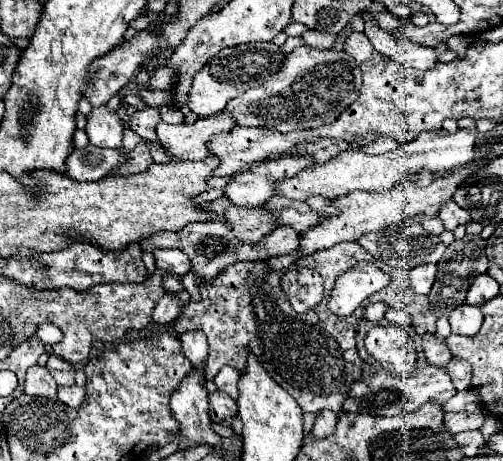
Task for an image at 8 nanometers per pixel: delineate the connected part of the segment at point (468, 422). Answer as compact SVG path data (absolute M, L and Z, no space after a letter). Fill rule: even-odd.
M446 413L446 429L456 435L460 431L480 429L484 423L482 413Z

